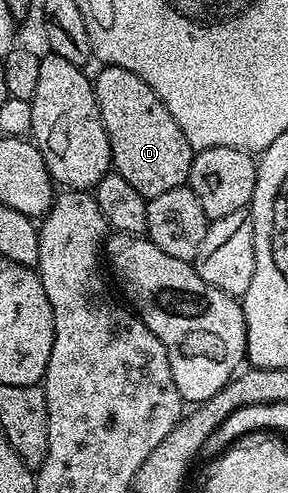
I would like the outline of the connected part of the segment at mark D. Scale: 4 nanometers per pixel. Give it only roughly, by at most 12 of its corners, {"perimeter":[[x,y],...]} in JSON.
{"perimeter":[[94,75],[114,173],[145,199],[188,185],[193,151],[157,92]]}

